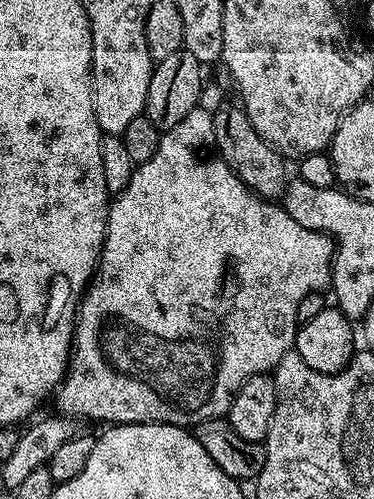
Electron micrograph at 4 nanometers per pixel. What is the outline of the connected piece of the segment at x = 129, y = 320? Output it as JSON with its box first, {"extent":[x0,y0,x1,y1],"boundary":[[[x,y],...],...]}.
{"extent":[56,107,335,427],"boundary":[[[204,107],[193,109],[187,119],[183,119],[179,123],[175,123],[175,127],[164,130],[161,134],[161,142],[155,151],[155,155],[151,155],[151,159],[140,162],[134,168],[131,175],[131,183],[127,183],[127,187],[122,193],[116,194],[109,203],[109,218],[107,219],[107,227],[105,228],[105,242],[101,248],[101,258],[97,260],[97,272],[93,275],[93,280],[89,282],[83,296],[80,298],[77,312],[75,314],[75,324],[73,327],[73,347],[69,354],[69,368],[65,370],[65,378],[61,381],[59,388],[56,390],[57,405],[62,414],[70,419],[78,419],[82,417],[85,421],[109,421],[113,425],[144,425],[152,423],[154,425],[180,425],[182,427],[192,427],[198,425],[201,421],[206,421],[212,417],[224,418],[229,412],[231,403],[235,399],[235,395],[239,391],[239,387],[243,387],[243,383],[247,379],[251,379],[260,373],[269,373],[276,369],[279,359],[283,359],[283,355],[287,355],[294,348],[297,340],[297,331],[299,322],[297,312],[299,311],[299,302],[303,300],[303,295],[308,293],[321,293],[328,290],[331,285],[333,276],[333,254],[335,246],[332,237],[326,233],[320,233],[314,229],[303,227],[303,223],[295,223],[295,219],[291,219],[291,215],[284,209],[279,209],[275,203],[262,199],[246,187],[235,174],[233,169],[226,161],[221,158],[221,154],[217,152],[213,143],[213,113],[205,110]]]}

